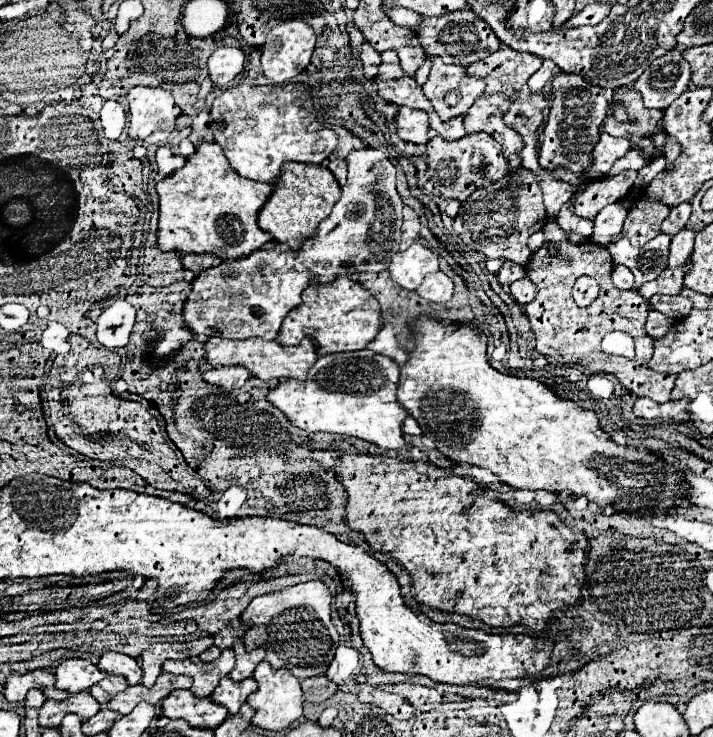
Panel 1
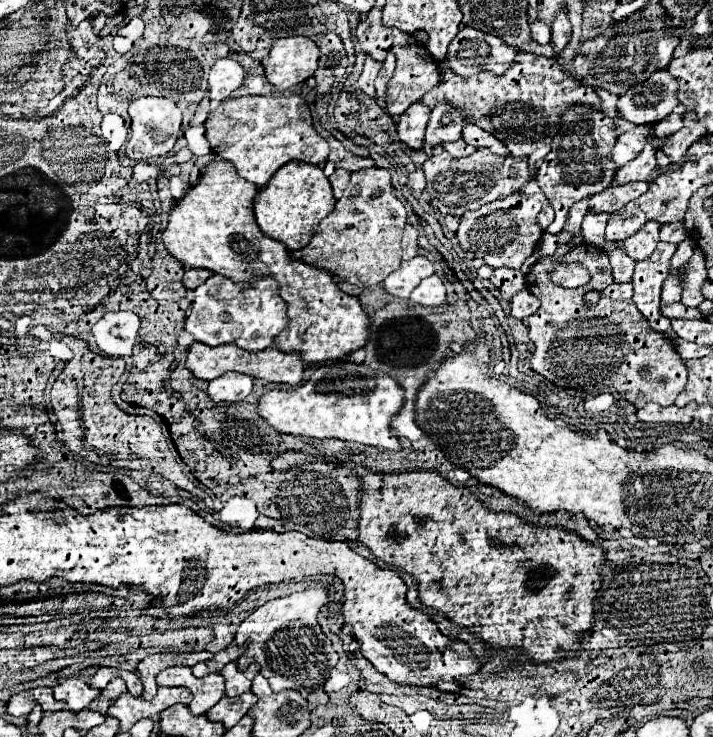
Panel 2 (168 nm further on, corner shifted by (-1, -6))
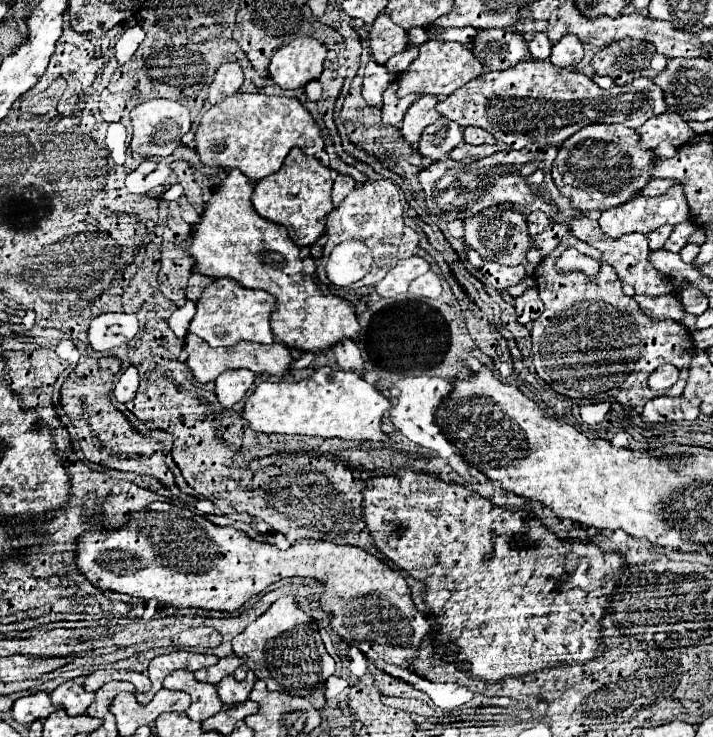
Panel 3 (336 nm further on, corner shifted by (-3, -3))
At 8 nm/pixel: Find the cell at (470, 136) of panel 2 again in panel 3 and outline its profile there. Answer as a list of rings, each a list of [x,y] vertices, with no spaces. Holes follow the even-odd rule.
[[[466,127],[464,129],[464,141],[470,143],[470,145],[480,145],[480,143],[496,145],[496,139],[490,133],[486,133],[484,129],[478,129],[478,127]]]

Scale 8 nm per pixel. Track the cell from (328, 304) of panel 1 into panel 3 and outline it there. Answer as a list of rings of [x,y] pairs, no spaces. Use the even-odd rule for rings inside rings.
[[[238,169],[226,171],[226,177],[212,191],[200,221],[180,243],[194,259],[198,273],[208,277],[230,277],[242,287],[262,289],[278,301],[272,313],[272,335],[278,343],[296,351],[328,351],[344,339],[358,337],[356,309],[350,301],[334,295],[328,285],[320,287],[312,257],[302,257],[282,225],[264,221],[252,207],[250,179]]]

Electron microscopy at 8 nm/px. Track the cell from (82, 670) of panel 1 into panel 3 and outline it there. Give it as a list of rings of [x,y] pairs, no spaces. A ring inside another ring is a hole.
[[[64,681],[52,691],[52,705],[64,709],[68,715],[84,715],[90,703],[94,701],[94,693],[86,691],[78,681]]]

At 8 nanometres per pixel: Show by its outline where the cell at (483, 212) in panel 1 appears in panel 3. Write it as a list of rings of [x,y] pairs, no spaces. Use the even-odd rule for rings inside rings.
[[[490,209],[478,215],[464,219],[464,241],[470,249],[478,251],[484,261],[496,261],[502,265],[520,265],[526,259],[526,253],[534,245],[526,229],[526,215],[516,209]]]

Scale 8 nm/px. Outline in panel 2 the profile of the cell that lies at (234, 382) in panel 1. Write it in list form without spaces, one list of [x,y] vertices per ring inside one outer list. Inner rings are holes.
[[[226,372],[210,380],[208,394],[214,402],[242,402],[254,386],[254,378],[240,372]]]

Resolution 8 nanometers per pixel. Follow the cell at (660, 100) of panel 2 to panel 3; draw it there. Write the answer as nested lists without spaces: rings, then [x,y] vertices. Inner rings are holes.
[[[530,59],[506,71],[486,71],[478,75],[462,85],[462,89],[440,99],[436,111],[460,127],[474,125],[492,133],[510,149],[524,149],[528,143],[560,147],[562,141],[590,123],[622,123],[636,129],[646,119],[666,113],[668,105],[662,89],[652,79],[640,77],[630,85],[604,91],[580,71]]]

